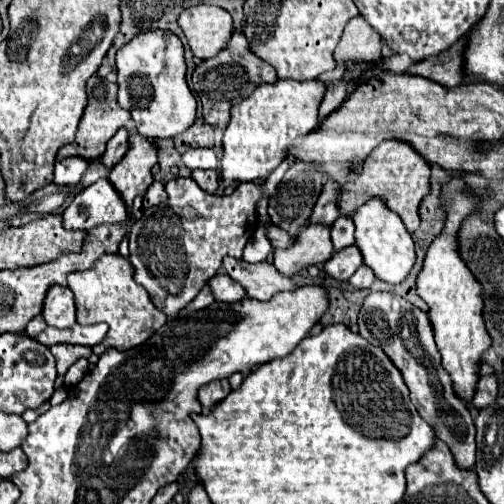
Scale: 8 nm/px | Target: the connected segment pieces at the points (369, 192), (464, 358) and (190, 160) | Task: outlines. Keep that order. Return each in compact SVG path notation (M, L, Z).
M384 141L378 147L374 147L374 151L368 155L360 175L350 183L340 185L338 209L340 209L340 215L352 217L362 203L370 201L372 197L382 199L386 207L402 219L408 233L412 235L420 225L418 205L422 197L428 193L428 189L430 189L430 165L422 161L422 157L414 153L410 145L402 141Z
M454 177L446 189L444 189L444 199L446 199L446 211L448 211L448 221L446 229L440 237L434 239L430 245L424 267L418 275L418 295L428 303L430 311L428 317L434 327L436 335L436 345L442 355L442 365L450 373L454 391L458 393L460 399L470 401L474 395L474 387L478 381L478 361L480 355L490 347L490 337L486 333L484 321L482 321L482 287L470 277L470 271L466 265L462 265L462 259L458 257L458 251L454 249L454 233L458 231L458 225L462 223L462 217L474 209L474 197L468 193L462 193L462 181Z
M190 149L182 155L182 163L188 169L218 169L218 157L212 149Z

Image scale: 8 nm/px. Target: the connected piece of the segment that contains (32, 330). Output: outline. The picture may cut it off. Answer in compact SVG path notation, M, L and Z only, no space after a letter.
M38 315L38 317L30 319L30 321L28 321L28 325L26 325L26 333L28 333L30 337L38 335L38 333L40 333L40 331L44 331L44 329L46 329L46 321L44 321L44 317L42 317L42 315Z

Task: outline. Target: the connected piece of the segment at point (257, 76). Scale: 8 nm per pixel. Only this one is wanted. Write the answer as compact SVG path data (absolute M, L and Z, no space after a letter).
M232 33L226 47L216 57L200 61L192 73L192 83L194 83L192 87L198 95L198 99L202 101L202 117L208 125L212 125L216 129L226 129L228 109L232 105L246 99L258 85L274 83L274 81L276 81L276 71L266 61L262 61L254 53L250 53L248 41L242 33Z

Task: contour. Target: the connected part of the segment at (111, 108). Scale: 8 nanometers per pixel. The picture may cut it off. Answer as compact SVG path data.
M92 75L86 83L86 93L88 93L88 105L86 105L84 115L80 119L76 139L74 139L74 143L70 143L70 145L66 145L58 151L58 159L66 159L66 157L82 157L82 159L88 159L88 161L100 159L106 151L106 143L114 137L114 133L120 127L124 127L130 121L130 113L126 113L116 103L116 93L118 93L116 83L110 83L106 79L100 79L98 75Z

